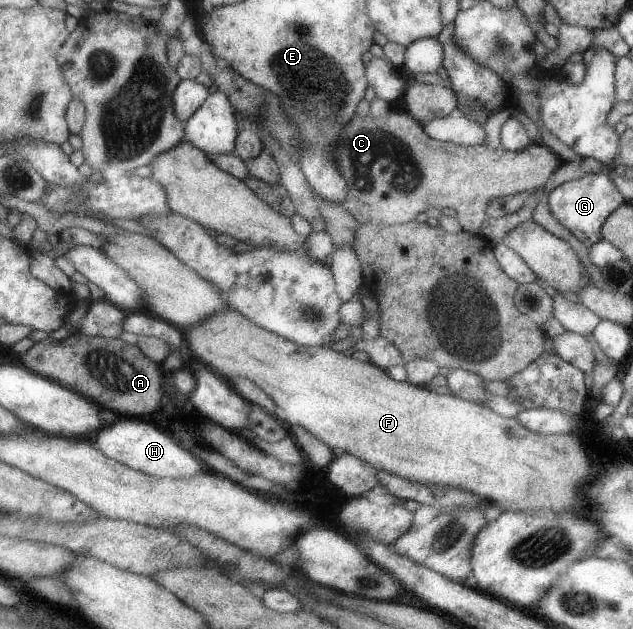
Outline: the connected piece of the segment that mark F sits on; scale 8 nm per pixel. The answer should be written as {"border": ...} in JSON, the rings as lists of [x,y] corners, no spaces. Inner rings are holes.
{"border":[[[232,307],[226,308],[214,313],[202,323],[190,326],[184,330],[186,339],[189,342],[191,351],[195,353],[194,357],[199,359],[214,370],[218,375],[227,379],[233,377],[241,377],[249,379],[259,385],[276,403],[278,407],[286,413],[285,425],[301,425],[313,433],[318,439],[327,443],[333,450],[342,451],[342,453],[351,453],[360,459],[371,463],[376,469],[388,470],[390,473],[400,474],[402,477],[411,479],[415,482],[424,482],[428,485],[452,486],[455,488],[470,490],[472,493],[480,493],[480,497],[484,497],[490,504],[498,505],[502,512],[514,511],[532,511],[550,510],[556,513],[563,511],[582,511],[582,503],[580,503],[580,487],[584,483],[588,483],[592,478],[590,471],[590,463],[588,457],[584,454],[580,441],[576,437],[568,434],[539,434],[528,431],[522,427],[515,418],[505,418],[497,414],[490,408],[479,404],[478,402],[470,402],[453,396],[452,394],[436,394],[428,387],[420,387],[412,385],[408,381],[396,381],[388,374],[388,370],[381,368],[379,365],[371,361],[359,361],[356,357],[344,355],[343,352],[335,351],[326,346],[303,346],[297,344],[291,339],[281,336],[279,333],[266,329],[264,326],[258,325],[252,318],[246,317],[240,310]]]}

